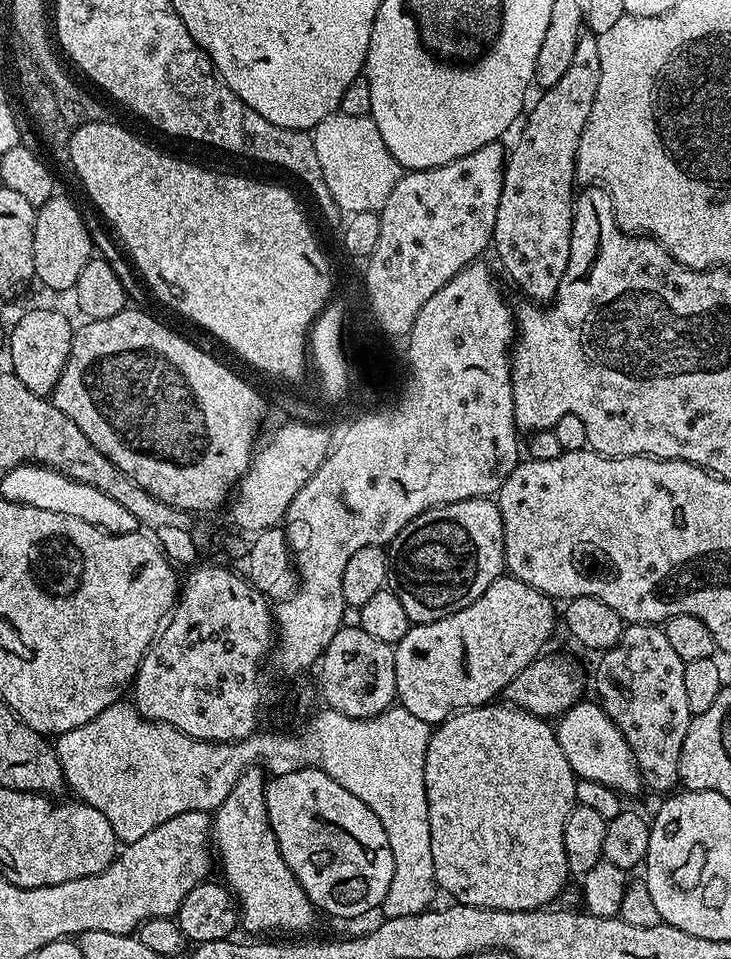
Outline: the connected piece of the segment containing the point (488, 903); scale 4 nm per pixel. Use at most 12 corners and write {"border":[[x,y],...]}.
{"border":[[507,702],[426,746],[441,893],[544,910],[577,775]]}

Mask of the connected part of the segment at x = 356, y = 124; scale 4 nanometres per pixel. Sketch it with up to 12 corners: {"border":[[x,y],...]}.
{"border":[[371,116],[311,129],[344,214],[379,212],[400,181]]}

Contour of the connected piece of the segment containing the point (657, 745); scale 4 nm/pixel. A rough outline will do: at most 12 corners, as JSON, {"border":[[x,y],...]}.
{"border":[[628,624],[598,703],[643,787],[680,784],[693,717],[663,627]]}

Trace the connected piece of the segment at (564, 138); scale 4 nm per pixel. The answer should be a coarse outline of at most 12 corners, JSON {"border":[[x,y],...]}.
{"border":[[602,57],[570,67],[523,121],[491,247],[532,302],[570,262],[576,155]]}

